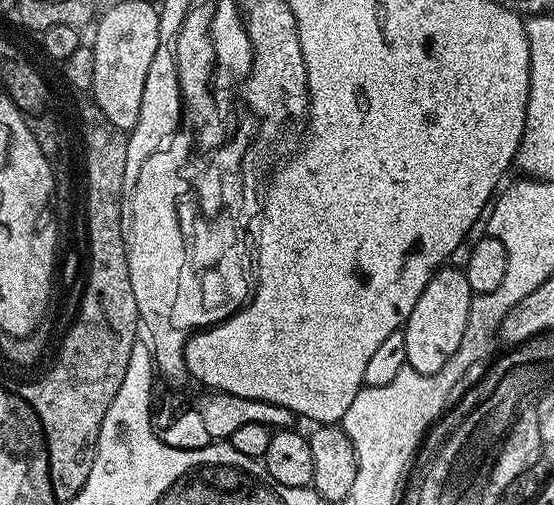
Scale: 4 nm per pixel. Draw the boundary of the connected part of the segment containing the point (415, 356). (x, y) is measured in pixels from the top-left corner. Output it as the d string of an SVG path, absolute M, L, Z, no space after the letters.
M439 269L431 277L404 323L406 361L422 374L439 373L453 359L453 354L457 355L464 345L472 291L461 269L446 269Z

